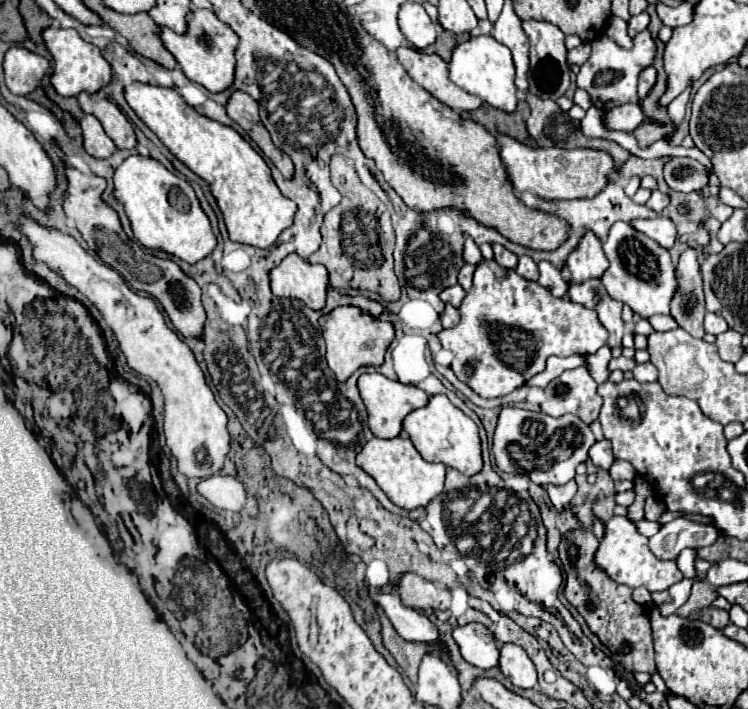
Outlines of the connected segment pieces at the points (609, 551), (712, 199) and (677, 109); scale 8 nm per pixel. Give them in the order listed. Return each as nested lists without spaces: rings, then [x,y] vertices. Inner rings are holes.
[[[613,516],[607,524],[605,524],[605,538],[599,544],[597,556],[595,556],[595,564],[599,568],[603,568],[615,582],[637,588],[637,586],[645,586],[649,592],[661,592],[667,590],[669,586],[673,586],[675,582],[683,580],[683,574],[677,570],[675,562],[663,562],[657,560],[649,546],[647,546],[647,538],[641,536],[637,532],[637,528],[623,516]]]
[[[709,196],[709,198],[705,200],[705,208],[707,208],[707,212],[709,212],[711,216],[715,216],[719,222],[725,222],[725,220],[729,218],[729,214],[731,214],[731,206],[725,206],[717,196]]]
[[[693,82],[687,86],[685,92],[681,92],[681,94],[669,104],[669,116],[671,116],[671,120],[673,120],[675,124],[681,124],[681,120],[683,120],[683,116],[685,116],[685,106],[687,106],[687,100],[689,100],[691,86],[693,86]]]

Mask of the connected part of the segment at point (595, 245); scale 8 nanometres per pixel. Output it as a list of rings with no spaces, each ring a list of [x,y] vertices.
[[[585,234],[579,248],[569,254],[567,268],[571,270],[573,284],[583,284],[605,274],[605,270],[609,268],[609,260],[603,254],[601,242],[595,238],[595,234]]]

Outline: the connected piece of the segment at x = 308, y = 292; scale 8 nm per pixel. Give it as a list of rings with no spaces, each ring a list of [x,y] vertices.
[[[289,254],[271,270],[271,290],[279,298],[303,300],[311,310],[325,308],[329,272],[321,264],[309,264],[297,254]]]

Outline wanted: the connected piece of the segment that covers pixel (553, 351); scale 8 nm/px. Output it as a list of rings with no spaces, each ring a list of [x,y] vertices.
[[[485,260],[479,264],[473,276],[473,288],[467,292],[459,312],[459,326],[443,330],[439,334],[439,340],[445,350],[455,352],[455,358],[451,362],[455,376],[483,398],[499,398],[511,394],[529,378],[543,372],[549,356],[595,354],[601,346],[607,344],[609,338],[607,330],[599,326],[593,310],[587,310],[565,298],[555,298],[547,288],[539,286],[537,282],[527,282],[515,270],[501,268],[495,260]]]

